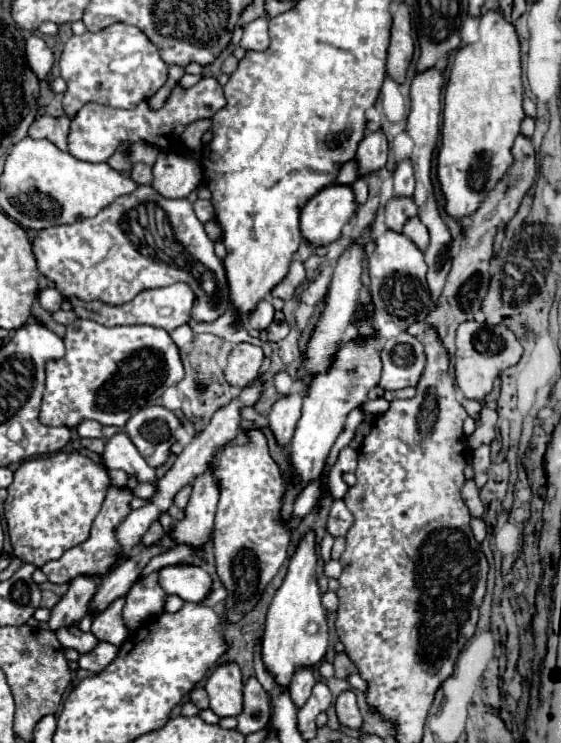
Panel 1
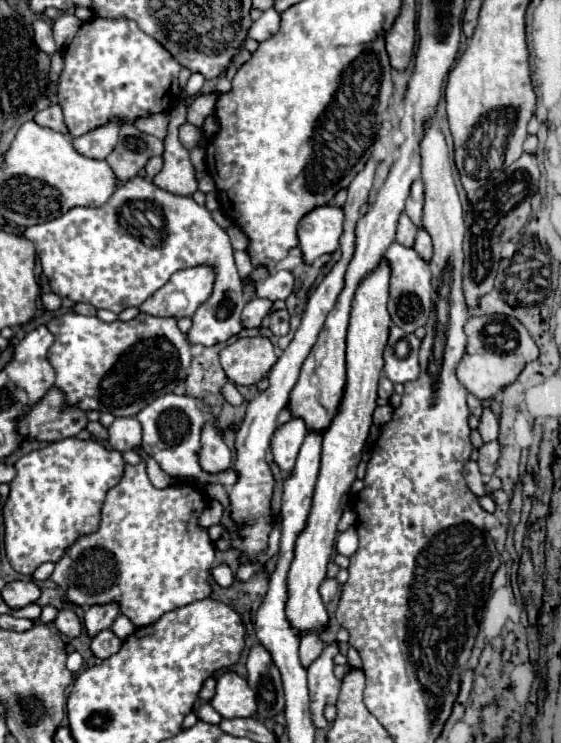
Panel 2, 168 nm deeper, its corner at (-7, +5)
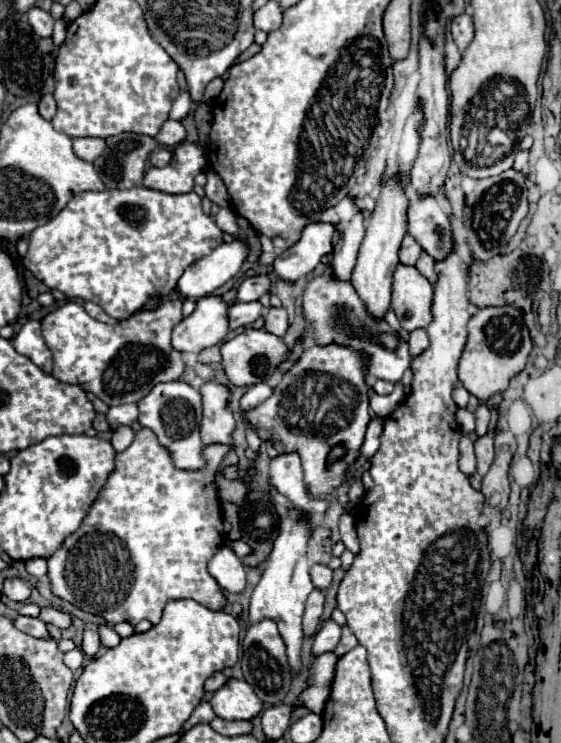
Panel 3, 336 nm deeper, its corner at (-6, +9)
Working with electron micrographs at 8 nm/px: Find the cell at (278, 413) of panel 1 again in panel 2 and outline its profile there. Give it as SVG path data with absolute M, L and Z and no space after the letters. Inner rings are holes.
M290 418L286 424L280 424L272 436L270 446L272 446L274 462L282 468L286 476L294 468L294 460L302 446L304 436L306 436L306 424L302 418Z

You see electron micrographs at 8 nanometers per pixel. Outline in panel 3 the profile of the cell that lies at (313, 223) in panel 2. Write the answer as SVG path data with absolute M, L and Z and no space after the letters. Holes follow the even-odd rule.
M309 224L303 230L301 240L275 258L273 272L285 282L297 282L303 276L309 276L321 258L333 250L333 228L333 224Z

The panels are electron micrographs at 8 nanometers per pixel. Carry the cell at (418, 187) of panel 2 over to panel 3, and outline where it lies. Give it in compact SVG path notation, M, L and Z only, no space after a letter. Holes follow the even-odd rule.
M409 192L409 228L407 232L417 240L423 252L435 262L445 260L453 252L451 224L437 198L421 200L415 192Z

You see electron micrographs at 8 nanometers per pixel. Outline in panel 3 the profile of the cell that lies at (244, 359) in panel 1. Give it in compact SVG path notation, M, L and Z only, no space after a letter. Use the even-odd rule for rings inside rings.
M243 330L239 336L235 336L233 340L225 342L221 346L221 354L223 354L223 370L229 378L229 382L233 386L253 386L259 382L267 382L279 368L279 364L285 360L287 354L287 346L281 338L269 334L267 330Z

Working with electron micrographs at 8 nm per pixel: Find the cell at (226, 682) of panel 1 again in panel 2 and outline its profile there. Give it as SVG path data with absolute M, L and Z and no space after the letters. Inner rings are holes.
M226 672L218 678L214 710L222 718L248 718L256 712L256 696L248 682L236 672Z

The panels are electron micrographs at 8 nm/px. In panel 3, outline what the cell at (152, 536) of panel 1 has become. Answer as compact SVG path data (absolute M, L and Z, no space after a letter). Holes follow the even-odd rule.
M141 428L135 434L133 444L117 454L115 468L81 526L67 536L61 548L47 560L51 592L83 612L101 616L111 624L129 622L135 626L141 620L157 624L167 600L171 598L191 598L209 610L223 610L227 600L217 580L207 572L207 562L225 542L215 472L231 448L233 444L203 446L201 456L205 456L205 468L197 472L177 470L171 462L169 450L161 448L157 442L155 432Z

